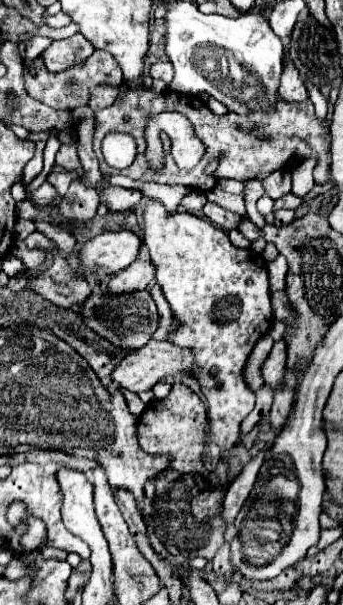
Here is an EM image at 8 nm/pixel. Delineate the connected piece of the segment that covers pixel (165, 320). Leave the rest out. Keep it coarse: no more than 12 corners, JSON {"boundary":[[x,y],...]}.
{"boundary":[[158,283],[150,289],[158,311],[160,325],[152,339],[166,339],[174,333],[174,315],[162,297]]}

